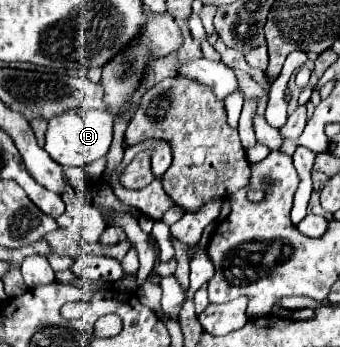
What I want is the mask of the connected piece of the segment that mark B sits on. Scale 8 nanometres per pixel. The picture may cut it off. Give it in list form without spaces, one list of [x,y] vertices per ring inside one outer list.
[[[65,111],[49,121],[45,133],[45,151],[61,167],[85,167],[91,161],[105,157],[113,139],[113,115],[109,111]]]

